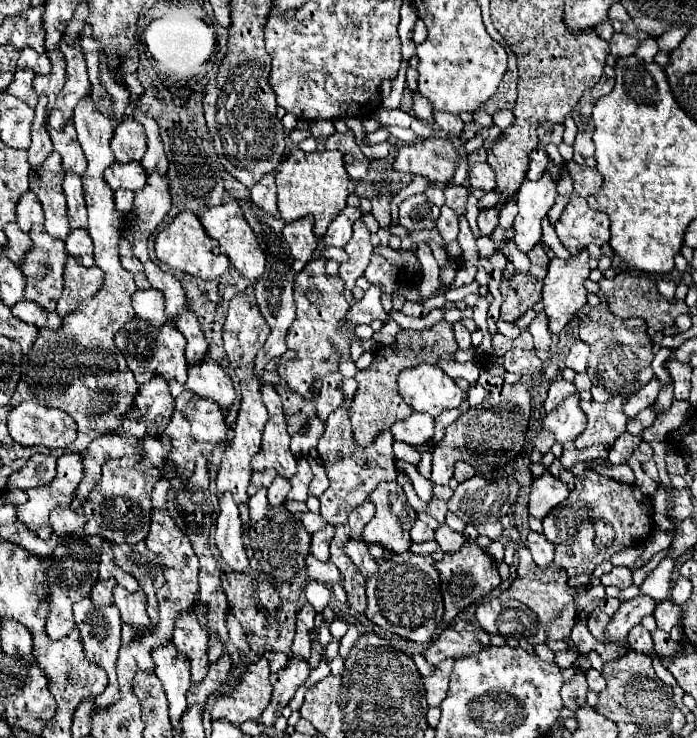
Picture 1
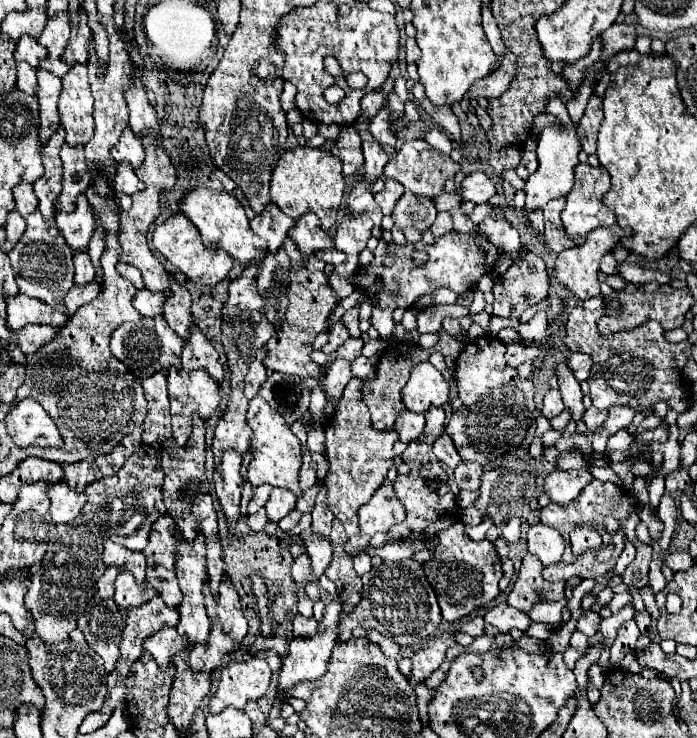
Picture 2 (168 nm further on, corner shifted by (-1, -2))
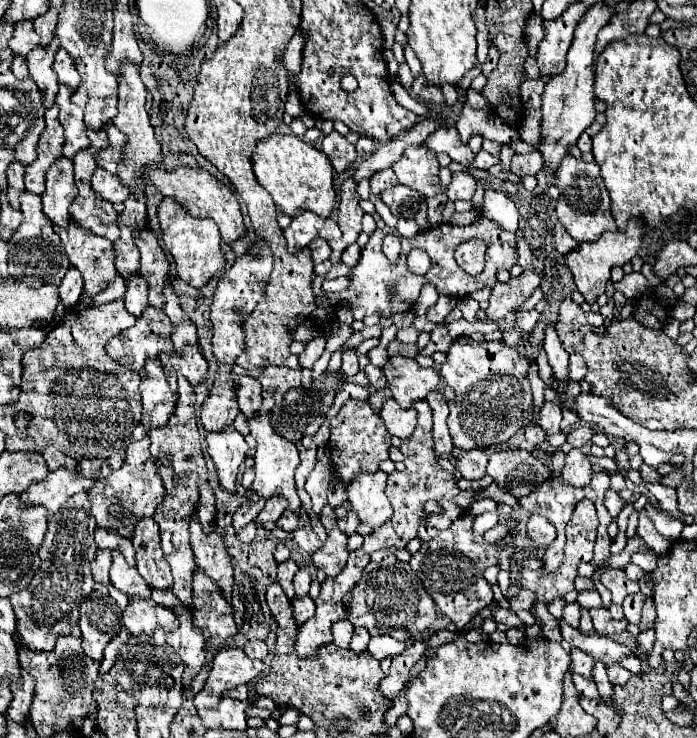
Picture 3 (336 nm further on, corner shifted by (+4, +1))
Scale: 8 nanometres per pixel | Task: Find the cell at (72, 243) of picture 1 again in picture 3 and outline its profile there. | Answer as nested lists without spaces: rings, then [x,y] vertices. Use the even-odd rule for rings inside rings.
[[[72,266],[66,272],[66,276],[64,276],[64,280],[62,280],[62,284],[60,284],[58,290],[60,290],[58,292],[60,294],[60,302],[64,306],[74,306],[78,302],[78,298],[82,294],[82,276],[80,276],[78,268]]]

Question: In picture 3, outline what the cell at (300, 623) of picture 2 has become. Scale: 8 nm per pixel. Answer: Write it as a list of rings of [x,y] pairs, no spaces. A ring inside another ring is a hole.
[[[294,596],[292,598],[292,610],[294,610],[294,620],[298,626],[302,626],[308,618],[314,616],[314,600],[310,596]]]

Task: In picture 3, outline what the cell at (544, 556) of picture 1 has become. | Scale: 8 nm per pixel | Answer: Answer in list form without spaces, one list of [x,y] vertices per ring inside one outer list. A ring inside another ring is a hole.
[[[530,516],[526,532],[532,544],[538,548],[548,548],[556,538],[556,528],[544,516]]]

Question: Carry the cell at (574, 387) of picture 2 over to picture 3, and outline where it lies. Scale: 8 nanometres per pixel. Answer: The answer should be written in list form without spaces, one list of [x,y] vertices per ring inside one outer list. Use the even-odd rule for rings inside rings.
[[[554,326],[546,328],[544,350],[548,354],[548,362],[554,370],[556,380],[562,382],[562,384],[568,384],[570,382],[570,378],[568,378],[568,352],[562,348],[562,344],[558,340],[558,334],[554,332]]]

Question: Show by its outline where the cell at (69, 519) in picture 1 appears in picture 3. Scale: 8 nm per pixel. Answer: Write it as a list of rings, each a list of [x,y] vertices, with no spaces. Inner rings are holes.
[[[66,468],[50,472],[42,482],[32,484],[26,492],[22,492],[24,504],[42,504],[50,514],[56,514],[60,506],[76,492],[86,492],[94,480],[76,476]]]

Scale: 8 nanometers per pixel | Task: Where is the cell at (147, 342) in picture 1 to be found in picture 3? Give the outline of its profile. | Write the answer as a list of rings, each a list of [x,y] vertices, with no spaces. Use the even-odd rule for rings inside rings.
[[[150,306],[150,308],[146,308],[146,312],[142,316],[138,316],[138,320],[132,328],[128,328],[128,330],[120,332],[118,336],[114,336],[112,340],[108,340],[106,352],[110,354],[110,358],[114,358],[116,364],[138,372],[146,366],[146,360],[158,358],[158,354],[162,354],[162,352],[166,352],[166,354],[174,352],[174,344],[170,340],[170,334],[172,334],[170,318],[162,310],[156,310]]]

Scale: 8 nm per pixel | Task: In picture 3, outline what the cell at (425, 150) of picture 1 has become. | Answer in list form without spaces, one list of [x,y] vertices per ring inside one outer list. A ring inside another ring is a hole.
[[[412,144],[404,150],[404,156],[392,164],[398,182],[414,188],[426,198],[432,198],[440,192],[440,178],[438,178],[438,158],[430,148],[424,144]]]

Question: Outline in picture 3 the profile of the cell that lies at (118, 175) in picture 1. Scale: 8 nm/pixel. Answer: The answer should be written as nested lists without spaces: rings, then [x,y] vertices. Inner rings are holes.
[[[98,168],[92,176],[92,188],[110,202],[124,202],[130,196],[130,190],[122,184],[118,174],[110,174],[104,168]]]

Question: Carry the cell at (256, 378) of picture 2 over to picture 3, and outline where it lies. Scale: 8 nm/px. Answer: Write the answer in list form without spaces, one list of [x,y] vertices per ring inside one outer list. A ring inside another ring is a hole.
[[[240,374],[238,378],[238,402],[240,402],[240,412],[244,416],[250,416],[250,412],[258,412],[262,398],[260,398],[260,380]]]

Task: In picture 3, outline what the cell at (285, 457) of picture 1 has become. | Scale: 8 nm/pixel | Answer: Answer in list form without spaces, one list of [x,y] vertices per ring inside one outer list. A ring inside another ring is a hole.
[[[264,412],[254,414],[252,418],[248,418],[248,426],[250,426],[250,434],[256,438],[256,456],[254,456],[254,470],[256,470],[256,478],[252,482],[252,486],[248,488],[248,498],[250,500],[258,500],[258,498],[270,498],[270,496],[284,496],[288,500],[288,508],[292,512],[298,512],[300,506],[300,498],[296,494],[296,486],[294,486],[294,470],[300,464],[298,460],[298,450],[294,446],[294,442],[286,440],[284,436],[280,436],[272,422],[270,416]]]

